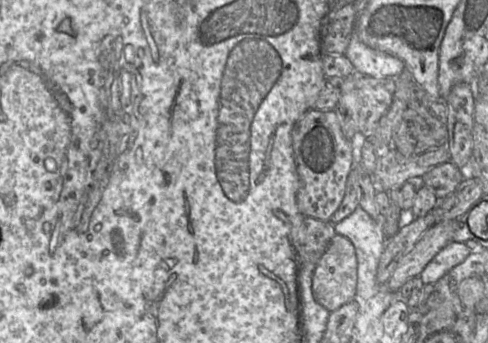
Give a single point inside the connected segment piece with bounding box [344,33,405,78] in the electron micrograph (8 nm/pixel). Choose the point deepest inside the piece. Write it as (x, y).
(367, 61)

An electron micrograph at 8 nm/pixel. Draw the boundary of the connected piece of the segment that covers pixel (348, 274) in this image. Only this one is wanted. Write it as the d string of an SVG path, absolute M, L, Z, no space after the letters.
M336 234L315 266L313 296L329 312L336 311L354 299L357 279L355 248L349 239Z

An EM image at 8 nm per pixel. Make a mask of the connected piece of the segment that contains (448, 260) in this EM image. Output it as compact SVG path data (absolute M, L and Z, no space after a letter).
M452 240L426 265L419 277L424 284L435 284L470 253L472 250L465 243Z

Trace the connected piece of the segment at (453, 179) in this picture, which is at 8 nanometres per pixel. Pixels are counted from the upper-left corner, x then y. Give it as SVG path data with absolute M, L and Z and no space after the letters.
M451 161L439 164L422 176L424 186L430 188L438 200L450 195L464 179L463 171Z

